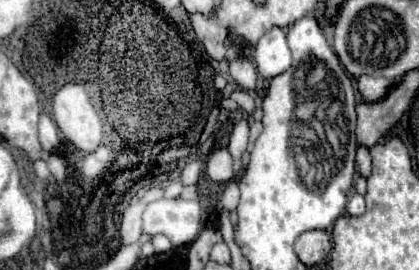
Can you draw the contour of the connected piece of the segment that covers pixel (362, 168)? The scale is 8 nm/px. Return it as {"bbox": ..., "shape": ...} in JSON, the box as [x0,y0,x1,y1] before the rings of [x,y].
{"bbox":[357,146,371,178],"shape":[[[367,146],[357,148],[357,168],[359,168],[359,174],[365,178],[371,174],[371,156]]]}

